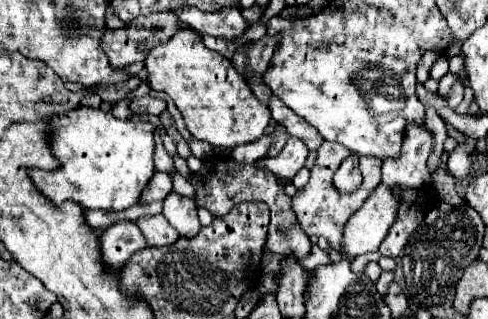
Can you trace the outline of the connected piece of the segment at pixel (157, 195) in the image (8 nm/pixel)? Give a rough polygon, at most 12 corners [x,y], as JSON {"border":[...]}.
{"border":[[155,171],[139,203],[163,201],[171,191],[171,177]]}

